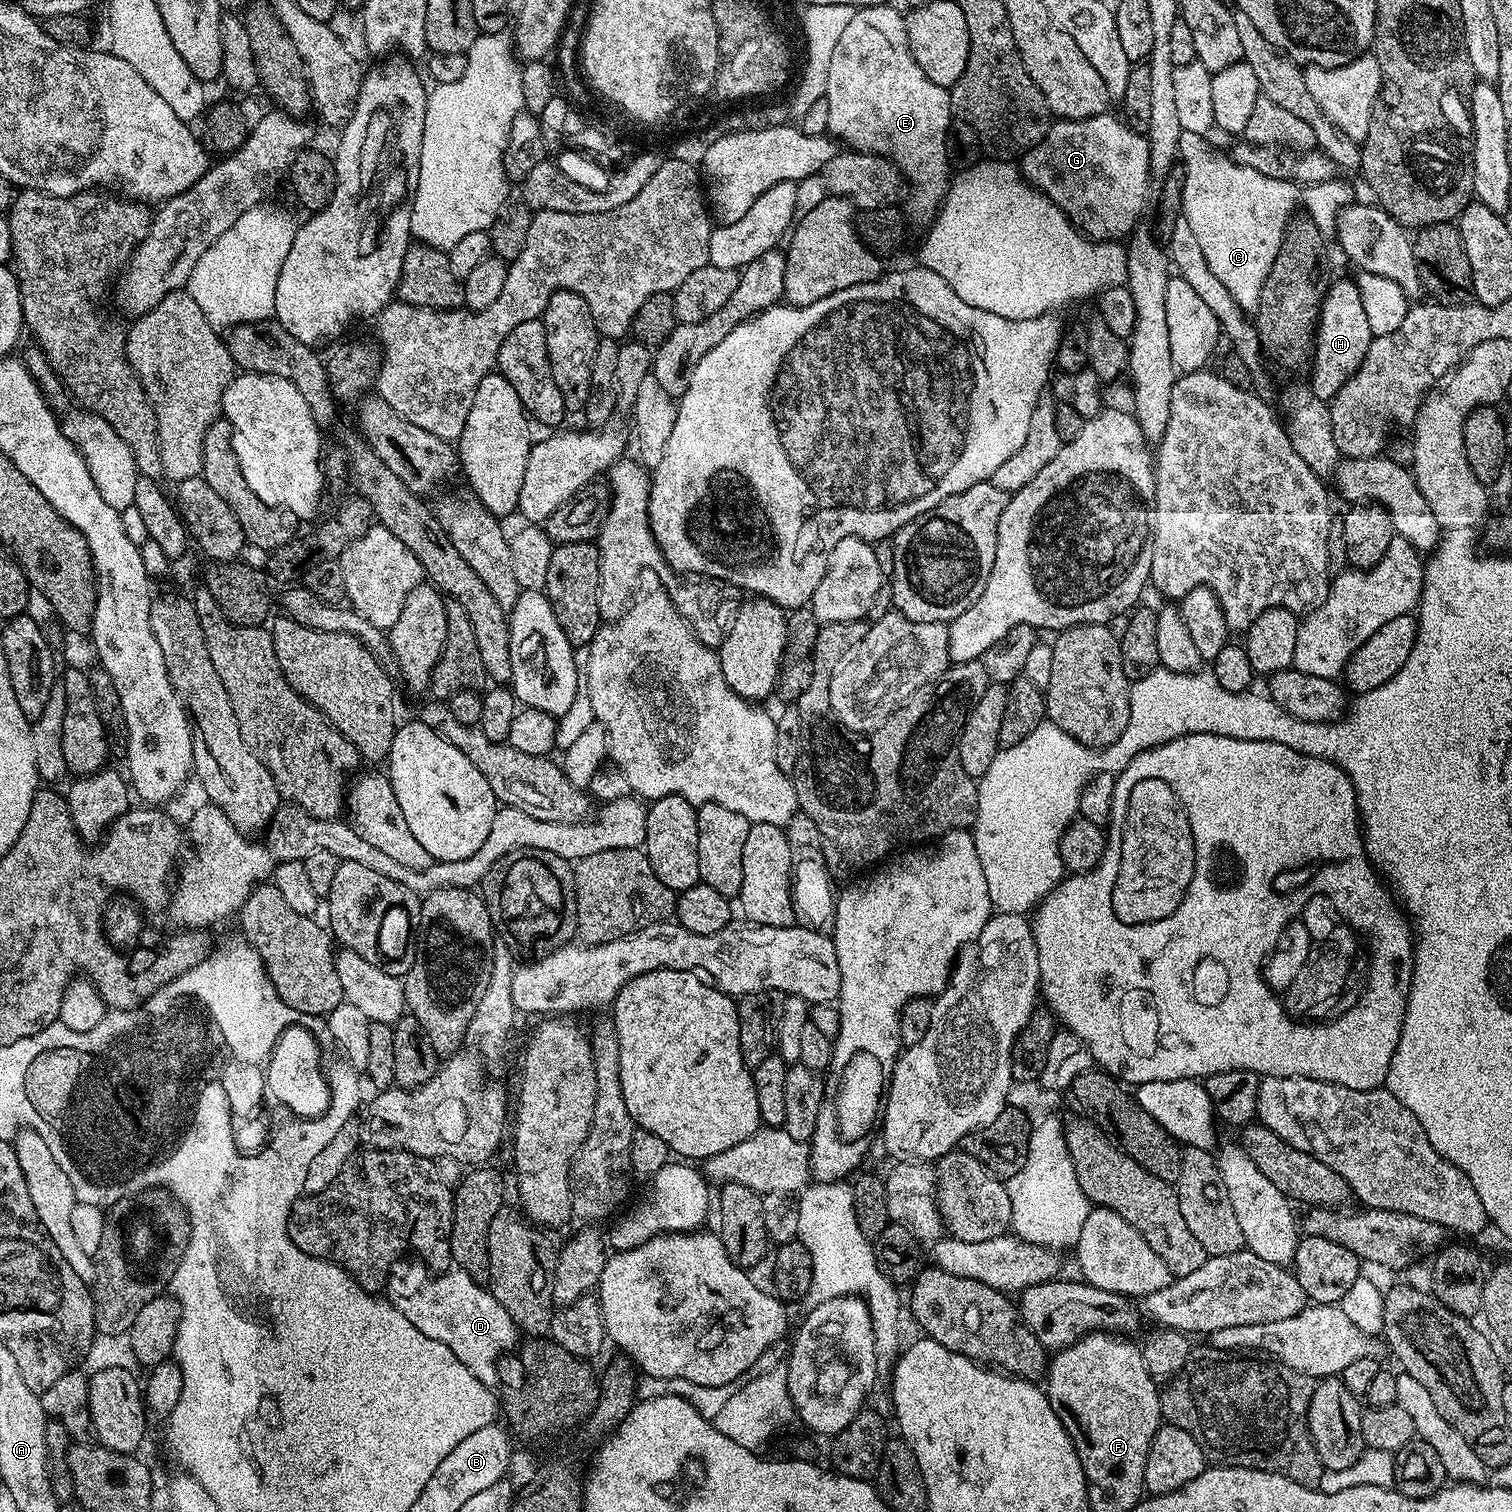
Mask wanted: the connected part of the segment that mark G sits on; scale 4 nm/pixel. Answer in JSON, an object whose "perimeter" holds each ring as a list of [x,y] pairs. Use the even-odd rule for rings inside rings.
{"perimeter":[[[1105,114],[1094,118],[1086,118],[1085,120],[1057,119],[1049,127],[1048,132],[1042,138],[1042,142],[1038,142],[1038,146],[1034,146],[1023,156],[1022,175],[1032,187],[1049,196],[1085,236],[1097,242],[1116,242],[1127,237],[1141,223],[1140,215],[1143,214],[1144,207],[1148,204],[1148,179],[1153,179],[1154,173],[1150,166],[1150,150],[1148,149],[1147,139],[1141,133],[1133,132],[1123,119],[1118,118],[1118,120],[1115,120],[1112,114]]]}

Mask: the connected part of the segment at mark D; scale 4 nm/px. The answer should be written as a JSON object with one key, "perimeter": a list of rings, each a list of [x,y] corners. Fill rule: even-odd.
{"perimeter":[[[401,1259],[393,1267],[386,1281],[386,1296],[426,1338],[442,1342],[482,1382],[495,1389],[500,1384],[500,1362],[516,1344],[518,1329],[510,1318],[506,1306],[494,1298],[485,1285],[474,1282],[470,1274],[459,1270],[449,1270],[433,1274],[428,1265],[419,1259]]]}

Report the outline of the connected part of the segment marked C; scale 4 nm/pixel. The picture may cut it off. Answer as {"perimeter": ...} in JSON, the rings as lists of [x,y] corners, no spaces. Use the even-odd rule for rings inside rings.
{"perimeter":[[[1184,134],[1180,137],[1180,146],[1178,149],[1179,159],[1182,161],[1183,168],[1185,169],[1185,189],[1182,192],[1183,217],[1186,222],[1190,222],[1190,230],[1194,230],[1194,238],[1198,238],[1198,243],[1202,245],[1202,255],[1206,257],[1206,266],[1214,274],[1214,278],[1218,278],[1218,282],[1222,282],[1222,286],[1226,286],[1226,290],[1230,290],[1230,294],[1234,298],[1234,302],[1238,302],[1238,306],[1243,308],[1245,313],[1252,314],[1260,307],[1260,295],[1262,294],[1262,286],[1266,282],[1266,274],[1270,274],[1270,266],[1274,266],[1274,258],[1278,254],[1278,250],[1282,246],[1282,238],[1284,232],[1288,229],[1288,221],[1292,219],[1296,208],[1300,204],[1300,199],[1304,196],[1304,204],[1306,207],[1307,215],[1312,217],[1312,221],[1318,226],[1318,230],[1325,234],[1332,234],[1336,231],[1336,219],[1342,209],[1347,204],[1353,203],[1354,196],[1352,196],[1352,188],[1346,184],[1341,178],[1333,178],[1322,182],[1321,184],[1313,184],[1308,187],[1301,187],[1301,185],[1290,180],[1279,180],[1278,178],[1270,178],[1266,174],[1258,174],[1258,170],[1250,170],[1250,166],[1240,164],[1232,159],[1231,155],[1220,152],[1215,152],[1214,149],[1208,145],[1209,141],[1205,137],[1198,134]]]}

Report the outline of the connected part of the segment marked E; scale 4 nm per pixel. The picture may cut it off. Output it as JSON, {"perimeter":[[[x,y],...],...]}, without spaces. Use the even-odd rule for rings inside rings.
{"perimeter":[[[872,4],[869,8],[857,7],[853,11],[846,31],[838,37],[834,55],[830,58],[830,74],[826,78],[824,99],[830,106],[827,135],[837,141],[845,140],[849,149],[873,152],[889,157],[900,169],[903,179],[912,183],[908,204],[925,222],[931,221],[940,211],[940,205],[950,183],[950,165],[946,158],[946,134],[954,119],[949,89],[938,86],[922,74],[922,66],[914,62],[906,34],[906,16],[888,4]]]}

